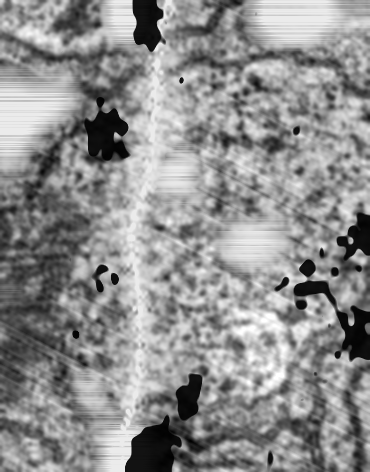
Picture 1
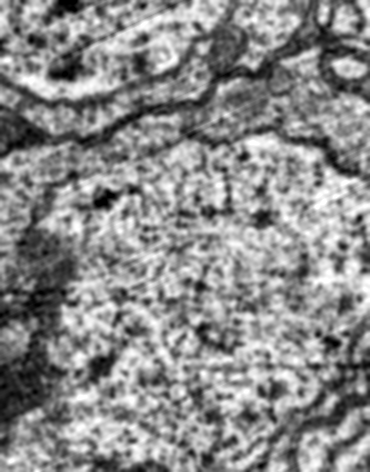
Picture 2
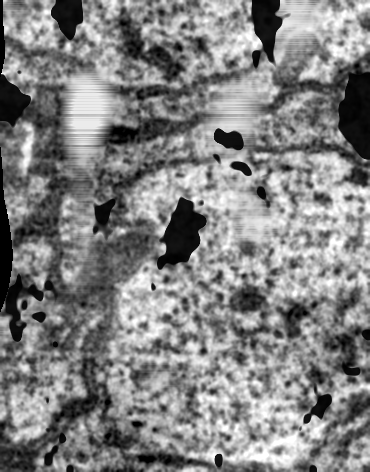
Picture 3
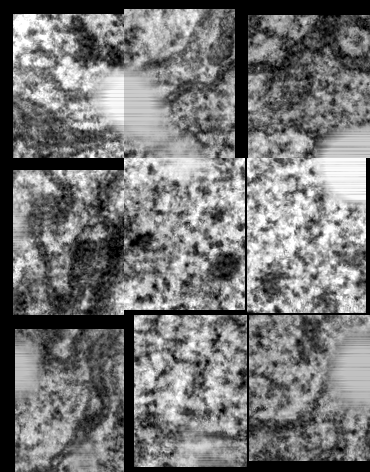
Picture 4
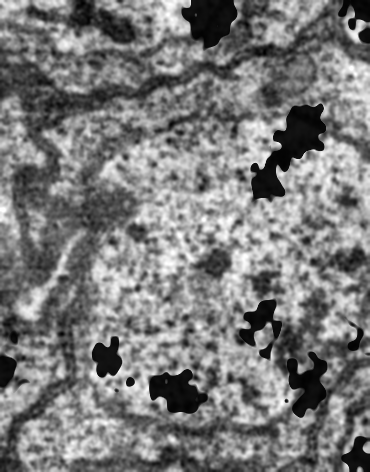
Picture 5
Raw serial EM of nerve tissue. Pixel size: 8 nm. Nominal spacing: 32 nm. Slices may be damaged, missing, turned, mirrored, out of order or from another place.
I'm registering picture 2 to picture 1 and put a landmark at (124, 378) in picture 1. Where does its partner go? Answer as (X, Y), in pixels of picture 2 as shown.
(102, 426)

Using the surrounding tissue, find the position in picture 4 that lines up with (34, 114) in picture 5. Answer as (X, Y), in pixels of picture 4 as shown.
(47, 152)

